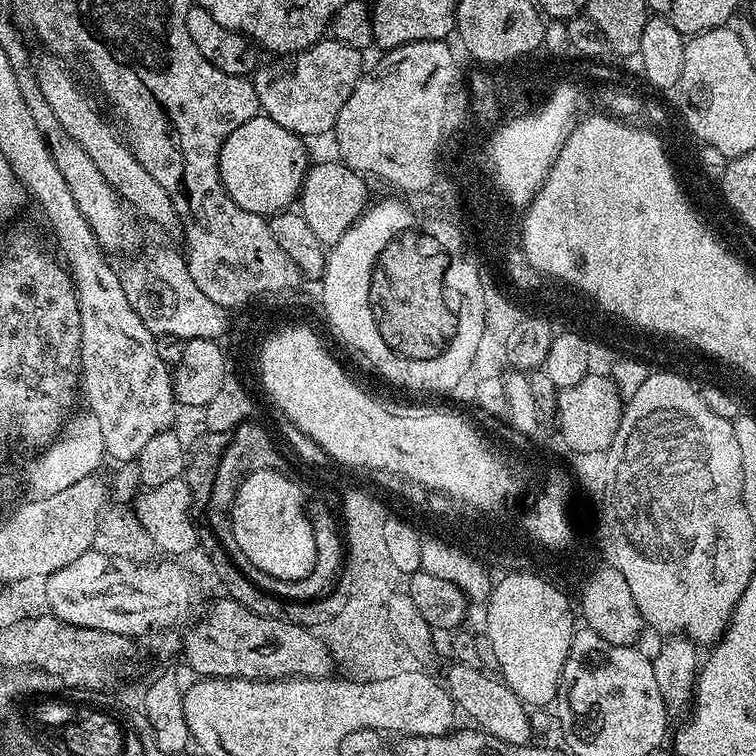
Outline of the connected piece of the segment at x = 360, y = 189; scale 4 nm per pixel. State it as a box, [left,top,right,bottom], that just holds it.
[298,159,369,246]

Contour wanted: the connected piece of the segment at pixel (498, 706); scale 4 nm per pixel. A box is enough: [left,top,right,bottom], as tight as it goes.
[444,662,534,744]

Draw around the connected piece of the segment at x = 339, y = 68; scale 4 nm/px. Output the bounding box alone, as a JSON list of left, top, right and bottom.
[255,38,366,138]

